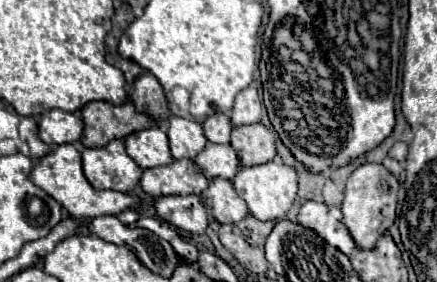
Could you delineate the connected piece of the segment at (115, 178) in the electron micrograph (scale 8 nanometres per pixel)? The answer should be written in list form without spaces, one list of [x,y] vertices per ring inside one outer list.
[[[112,140],[102,148],[86,148],[82,152],[84,176],[94,188],[132,192],[140,182],[142,168],[126,154],[122,140]]]

